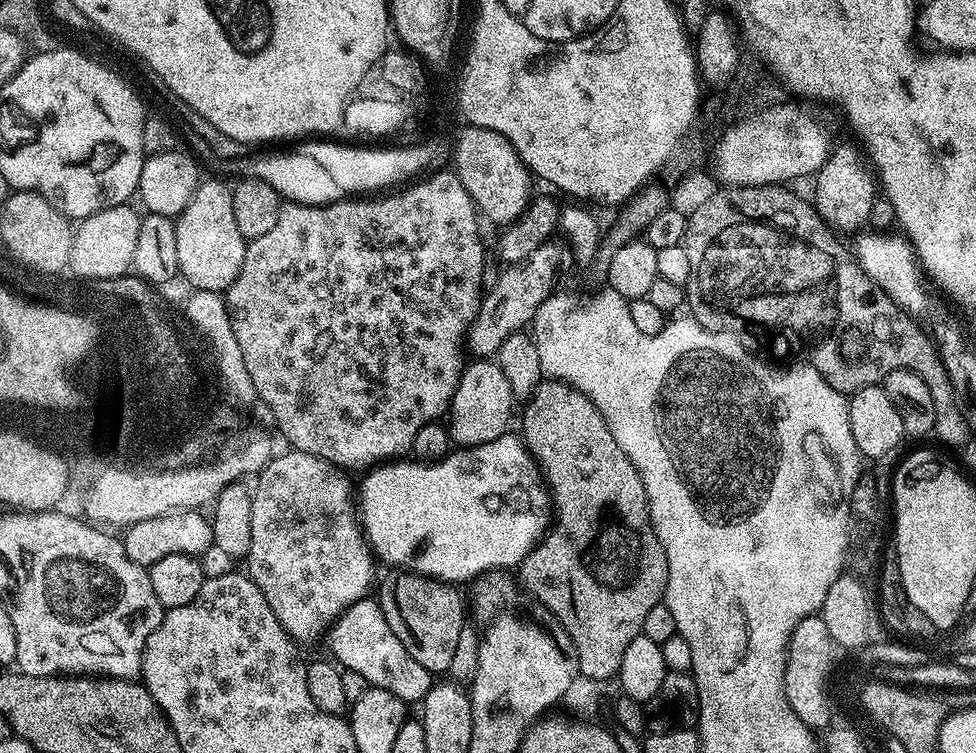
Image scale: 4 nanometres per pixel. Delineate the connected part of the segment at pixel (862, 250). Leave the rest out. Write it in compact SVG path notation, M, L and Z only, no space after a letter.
M861 231L855 237L857 238L856 248L854 247L856 263L875 282L877 288L881 288L899 306L902 312L908 313L913 318L920 318L928 308L929 285L926 283L925 273L916 258L911 242L903 234L891 236L888 232L868 231Z

